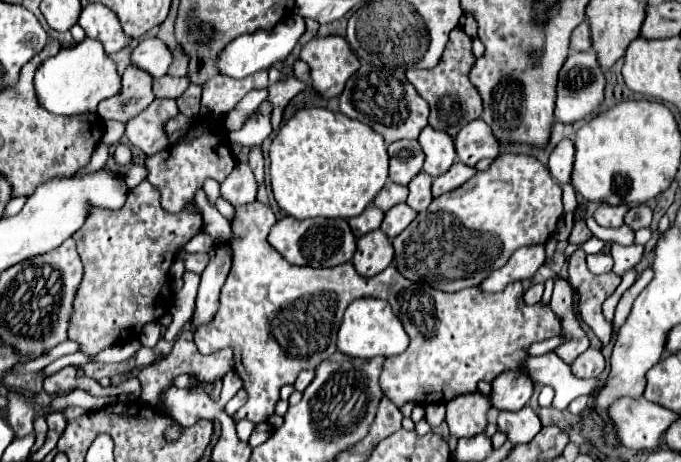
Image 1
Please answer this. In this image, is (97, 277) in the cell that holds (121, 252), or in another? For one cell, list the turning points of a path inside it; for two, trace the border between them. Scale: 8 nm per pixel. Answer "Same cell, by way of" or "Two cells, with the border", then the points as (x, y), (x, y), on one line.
Same cell, by way of (109, 257)

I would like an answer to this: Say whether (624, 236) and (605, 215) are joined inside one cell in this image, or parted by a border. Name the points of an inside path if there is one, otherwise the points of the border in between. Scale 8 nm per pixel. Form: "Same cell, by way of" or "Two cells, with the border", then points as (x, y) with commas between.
Two cells, with the border (592, 217), (596, 220), (596, 223), (598, 225), (601, 225), (605, 228), (618, 228), (624, 224)

